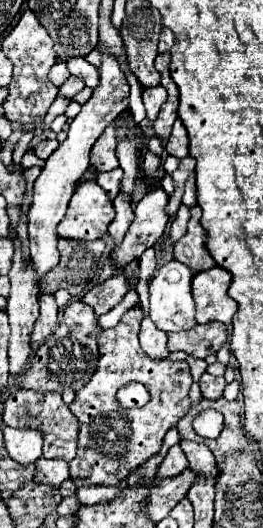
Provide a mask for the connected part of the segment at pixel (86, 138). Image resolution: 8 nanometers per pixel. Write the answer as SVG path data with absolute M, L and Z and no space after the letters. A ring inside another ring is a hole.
M102 53L102 67L100 71L100 85L92 93L90 101L82 105L82 111L74 117L70 123L70 131L66 141L58 145L58 149L46 159L46 165L40 173L40 177L34 181L34 197L28 211L28 235L30 235L30 257L34 261L34 267L38 269L38 277L44 277L46 271L50 271L54 265L58 265L58 233L56 227L60 219L66 213L68 201L76 191L76 183L90 167L90 149L96 143L96 139L104 133L104 129L122 113L128 109L128 95L130 87L124 77L124 73L118 67L118 61L114 61L108 53Z

